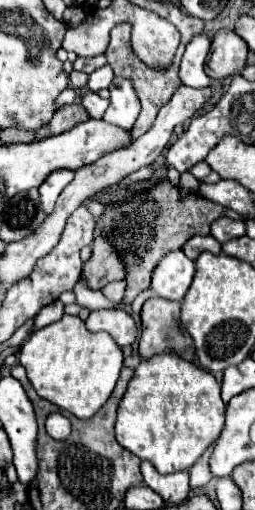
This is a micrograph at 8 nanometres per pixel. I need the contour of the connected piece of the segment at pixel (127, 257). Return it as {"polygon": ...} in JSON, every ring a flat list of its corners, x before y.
{"polygon":[[160,180,152,190,140,190,128,194,126,200,106,204,104,214,96,222,96,234,106,236,106,240,116,248,124,268,126,268,126,294,124,304,132,304,134,298,150,288,152,270,158,262,172,250,178,250,196,234,210,234,210,224,224,216,224,206,200,198,196,192,182,196,180,188,170,184,170,180]]}

